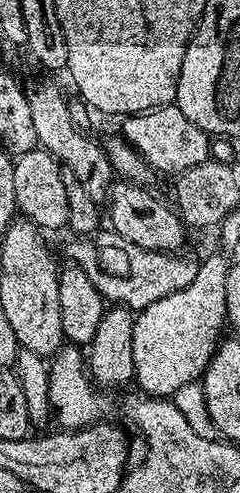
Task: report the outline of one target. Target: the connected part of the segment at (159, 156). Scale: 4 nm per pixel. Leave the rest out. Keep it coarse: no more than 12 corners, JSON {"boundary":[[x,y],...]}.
{"boundary":[[177,103],[127,116],[121,136],[155,174],[211,160]]}

